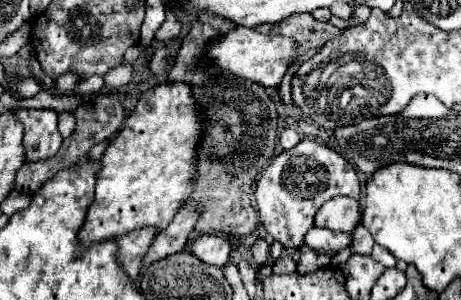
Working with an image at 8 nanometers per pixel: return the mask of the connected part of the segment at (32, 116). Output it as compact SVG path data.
M20 109L18 119L24 123L24 149L26 161L48 159L56 155L62 145L58 133L58 117L52 109Z

